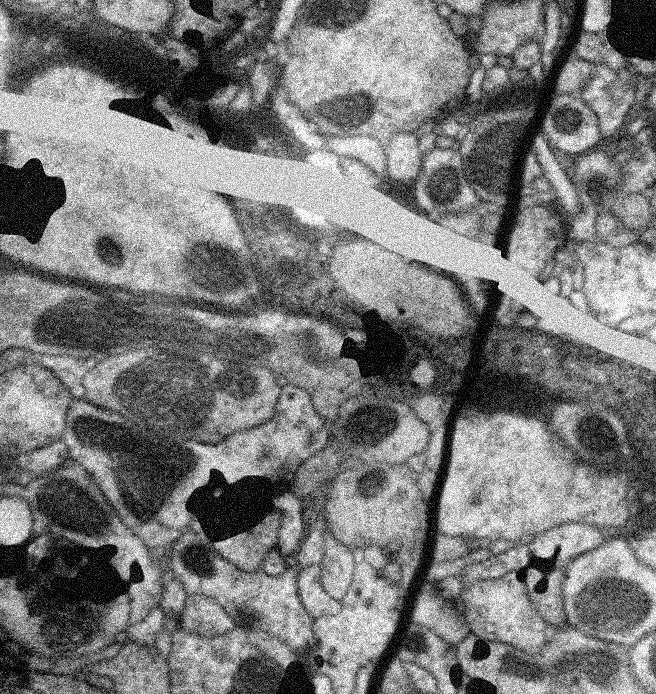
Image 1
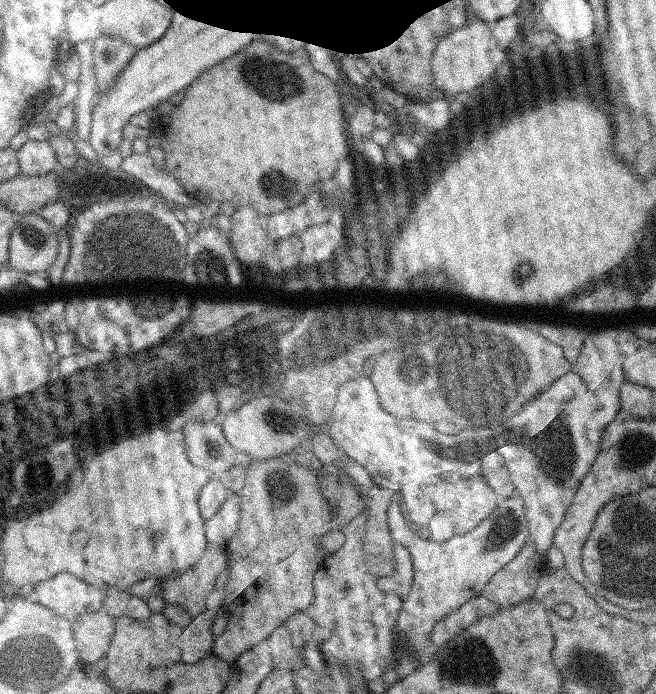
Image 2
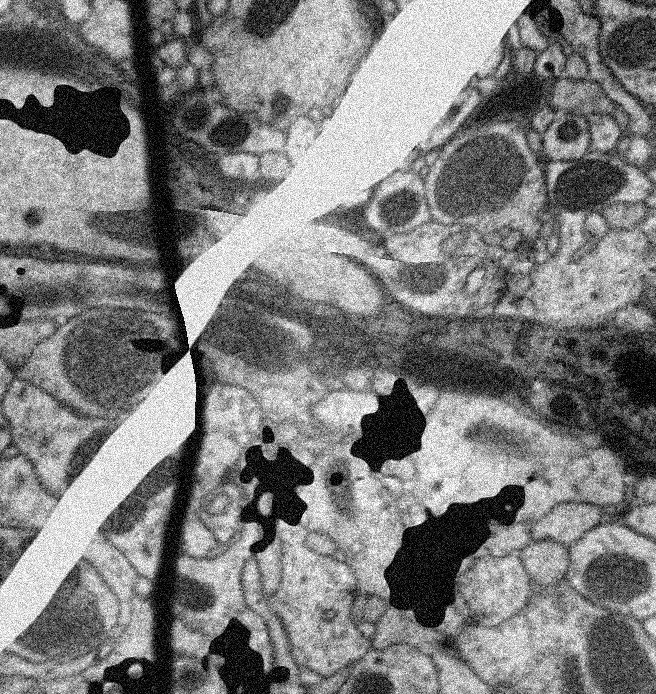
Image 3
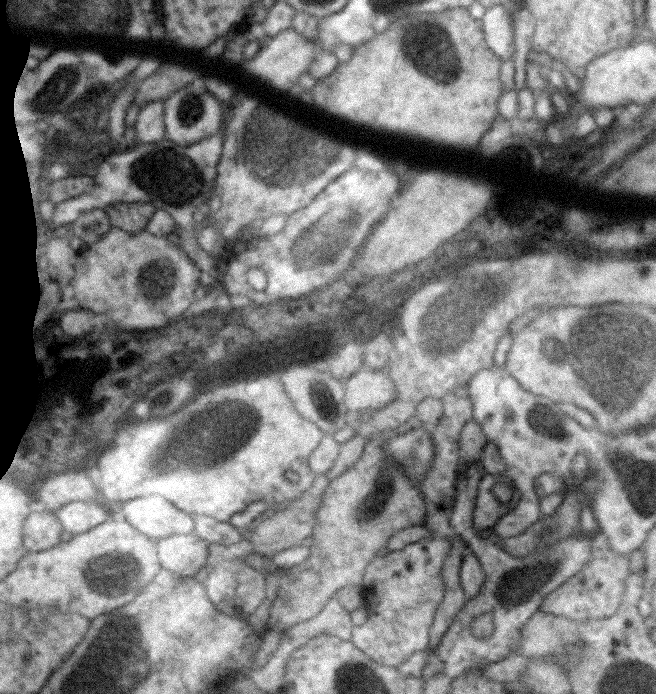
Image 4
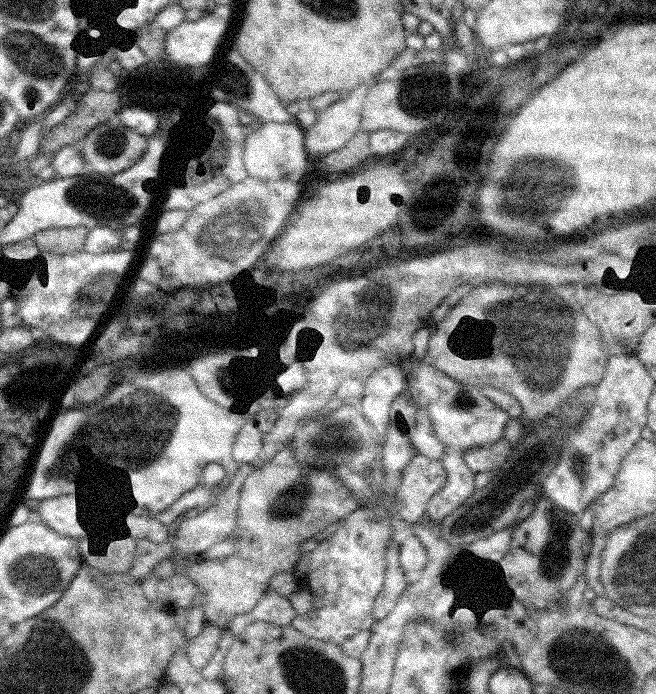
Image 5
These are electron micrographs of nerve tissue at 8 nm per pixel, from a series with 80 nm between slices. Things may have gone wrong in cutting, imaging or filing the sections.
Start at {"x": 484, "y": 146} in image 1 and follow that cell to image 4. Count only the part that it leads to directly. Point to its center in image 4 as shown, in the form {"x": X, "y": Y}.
{"x": 284, "y": 145}

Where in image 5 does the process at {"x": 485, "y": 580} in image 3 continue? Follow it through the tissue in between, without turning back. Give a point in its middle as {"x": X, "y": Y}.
{"x": 168, "y": 596}

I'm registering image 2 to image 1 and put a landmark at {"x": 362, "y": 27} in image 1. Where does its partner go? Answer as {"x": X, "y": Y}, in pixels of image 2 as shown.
{"x": 264, "y": 103}

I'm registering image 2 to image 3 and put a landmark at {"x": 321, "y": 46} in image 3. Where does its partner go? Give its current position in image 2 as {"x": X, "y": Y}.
{"x": 220, "y": 137}

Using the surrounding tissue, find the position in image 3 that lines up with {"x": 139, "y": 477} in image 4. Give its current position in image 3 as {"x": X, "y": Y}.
{"x": 587, "y": 480}

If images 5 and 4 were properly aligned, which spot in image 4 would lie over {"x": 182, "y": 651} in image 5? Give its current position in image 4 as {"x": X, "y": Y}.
{"x": 243, "y": 656}

